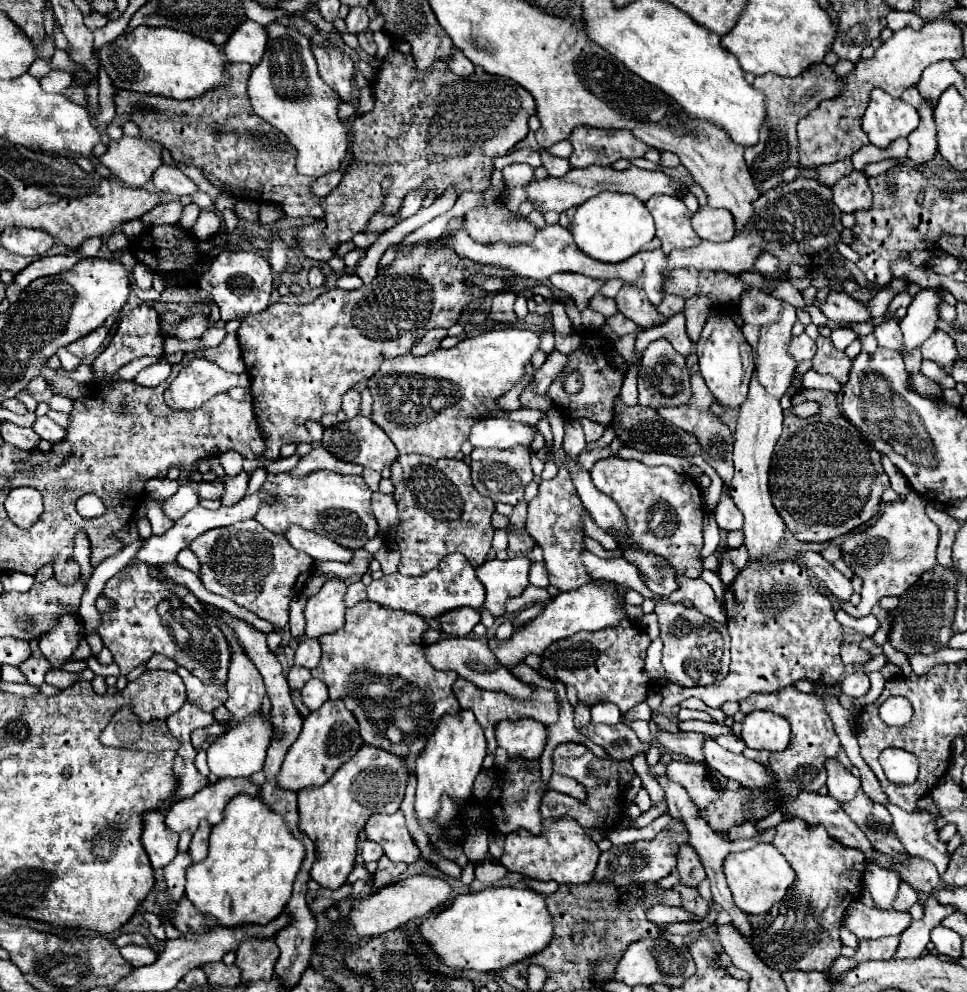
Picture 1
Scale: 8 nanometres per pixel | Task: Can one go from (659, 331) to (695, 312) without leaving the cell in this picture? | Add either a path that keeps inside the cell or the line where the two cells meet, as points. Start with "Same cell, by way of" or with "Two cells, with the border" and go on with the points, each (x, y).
Two cells, with the border (683, 313), (683, 317), (685, 317), (686, 319), (686, 330), (688, 336), (694, 344)

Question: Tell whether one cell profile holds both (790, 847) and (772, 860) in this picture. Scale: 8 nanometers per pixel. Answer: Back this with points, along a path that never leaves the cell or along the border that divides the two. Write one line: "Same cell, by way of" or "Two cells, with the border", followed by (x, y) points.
Two cells, with the border (762, 915), (768, 913), (769, 909), (777, 901), (784, 899), (788, 888), (793, 884), (795, 878), (792, 867), (772, 843)

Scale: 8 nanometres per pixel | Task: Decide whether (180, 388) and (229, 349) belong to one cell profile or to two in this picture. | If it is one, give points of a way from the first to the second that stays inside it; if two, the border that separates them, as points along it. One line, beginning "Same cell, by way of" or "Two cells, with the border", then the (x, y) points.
Two cells, with the border (171, 381), (174, 381), (180, 370), (195, 358), (205, 358), (210, 362), (216, 363), (222, 370), (231, 371), (231, 373), (244, 373), (246, 371)

